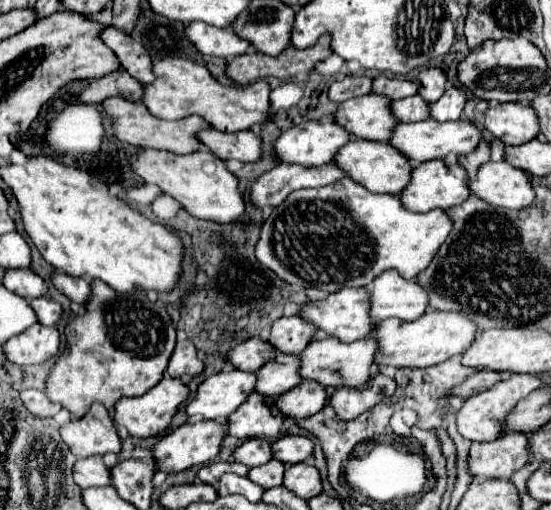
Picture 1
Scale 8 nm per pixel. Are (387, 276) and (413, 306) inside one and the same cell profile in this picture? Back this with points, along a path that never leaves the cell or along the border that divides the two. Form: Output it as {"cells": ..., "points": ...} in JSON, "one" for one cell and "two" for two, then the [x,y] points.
{"cells":"one","points":[[392,298],[411,310]]}

